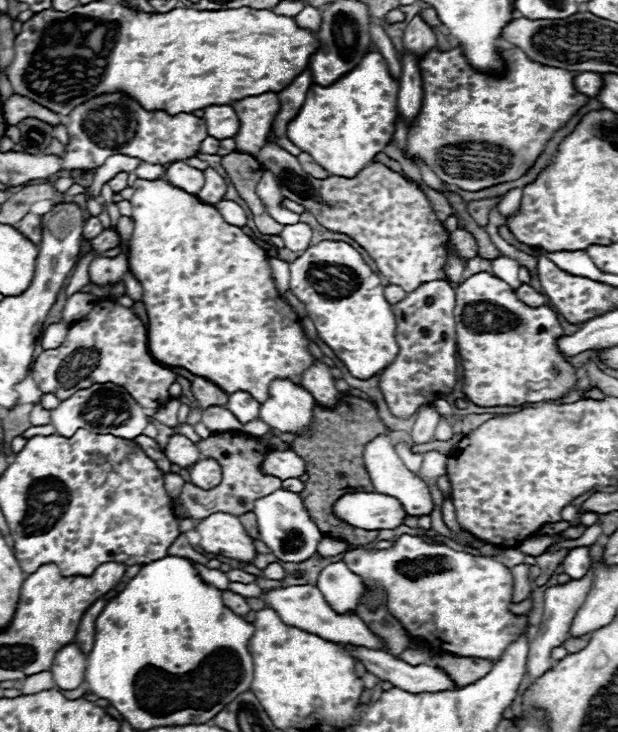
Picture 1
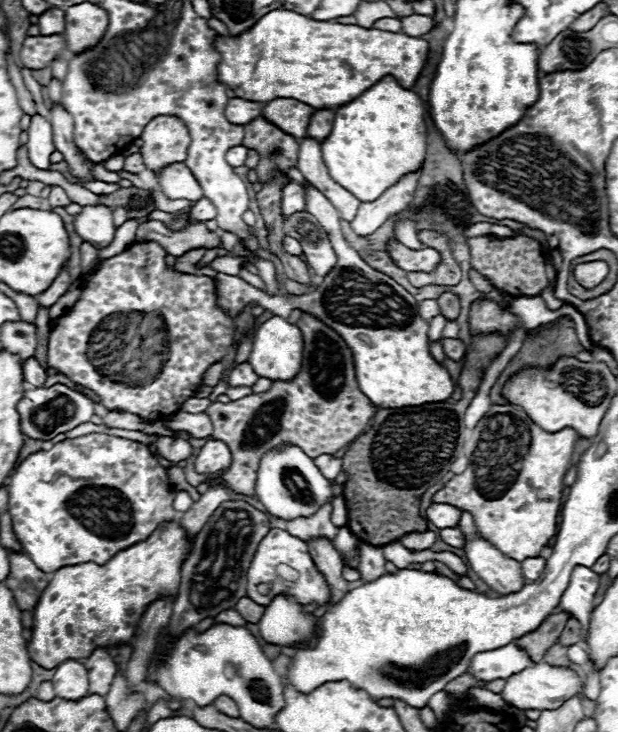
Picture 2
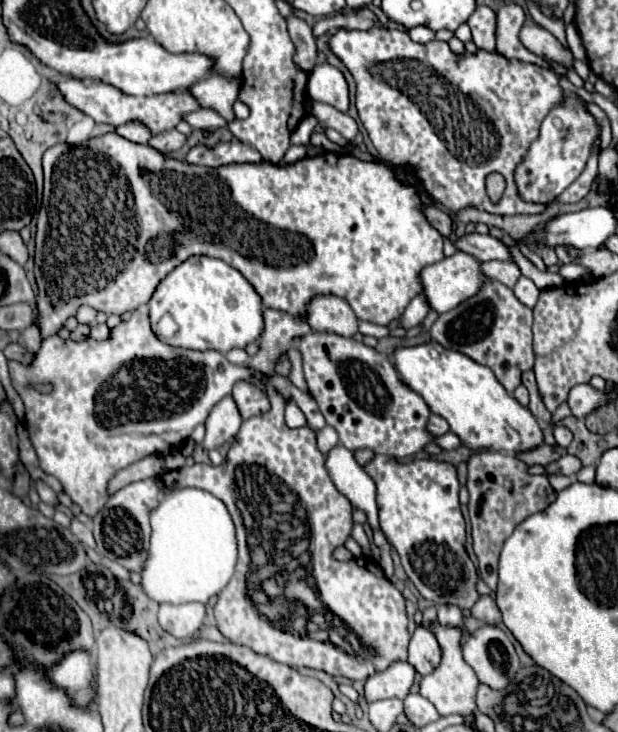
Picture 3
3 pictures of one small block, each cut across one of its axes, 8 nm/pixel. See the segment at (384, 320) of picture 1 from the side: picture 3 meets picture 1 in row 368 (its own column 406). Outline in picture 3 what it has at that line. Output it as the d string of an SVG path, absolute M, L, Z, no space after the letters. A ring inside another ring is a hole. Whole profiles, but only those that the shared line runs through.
M438 342L394 352L396 370L402 380L418 392L430 410L450 424L460 442L470 450L506 450L528 452L544 442L542 430L528 408L510 396L488 366L482 366L462 352L446 350Z

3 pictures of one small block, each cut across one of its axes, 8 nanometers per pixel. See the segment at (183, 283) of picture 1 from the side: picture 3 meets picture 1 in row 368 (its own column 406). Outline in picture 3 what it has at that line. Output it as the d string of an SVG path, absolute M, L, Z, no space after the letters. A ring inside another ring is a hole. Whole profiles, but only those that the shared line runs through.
M116 132L98 136L88 140L82 146L70 146L70 144L56 144L44 152L44 198L42 198L42 208L38 216L38 232L36 232L36 282L38 282L38 310L42 310L42 338L48 338L58 332L58 328L66 322L68 316L76 314L76 308L82 304L88 304L96 310L110 312L110 314L122 314L128 310L136 310L142 304L148 304L152 298L156 286L184 260L190 256L212 256L220 258L232 268L240 270L244 278L256 288L256 292L262 296L262 302L266 308L288 312L292 316L298 316L306 320L306 308L308 302L318 296L318 294L332 294L338 298L344 298L358 320L366 322L376 322L382 326L388 326L392 320L398 320L402 316L402 310L408 306L408 302L422 292L422 286L418 286L418 270L422 266L434 264L444 258L442 254L442 234L434 230L426 218L422 218L422 212L418 210L422 206L422 200L416 192L414 186L404 186L396 180L394 172L390 166L382 162L362 162L354 156L340 156L332 152L324 152L314 158L304 158L300 162L294 162L290 166L278 166L272 162L260 162L260 164L230 164L230 166L220 166L220 168L206 168L206 166L196 166L188 162L178 162L174 158L168 158L164 154L158 154L152 146L138 146L134 142L126 142L126 138L118 136ZM168 204L174 204L174 210L168 208ZM190 208L190 212L186 210ZM192 214L216 214L216 232L214 226L198 226L192 222ZM188 224L188 228L194 228L194 232L188 232L188 236L182 232L182 226ZM212 230L212 232L208 232ZM210 238L210 240L208 240Z

